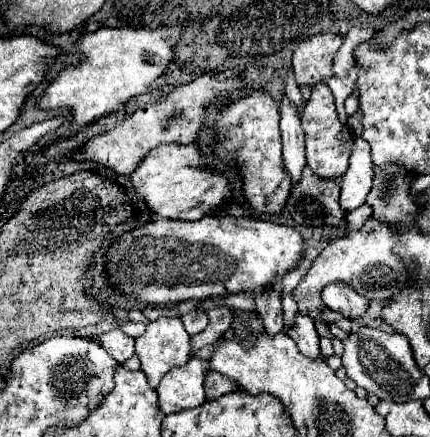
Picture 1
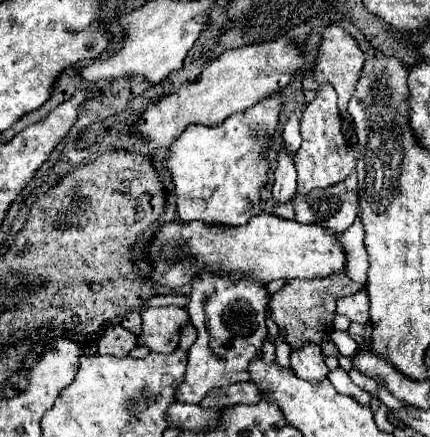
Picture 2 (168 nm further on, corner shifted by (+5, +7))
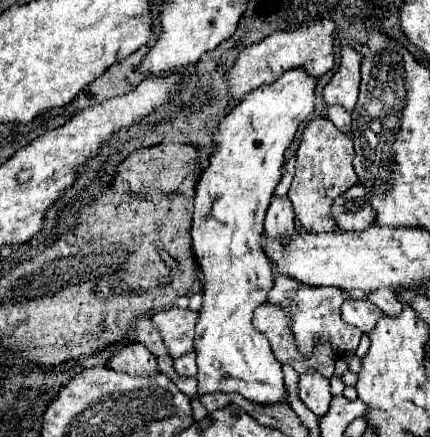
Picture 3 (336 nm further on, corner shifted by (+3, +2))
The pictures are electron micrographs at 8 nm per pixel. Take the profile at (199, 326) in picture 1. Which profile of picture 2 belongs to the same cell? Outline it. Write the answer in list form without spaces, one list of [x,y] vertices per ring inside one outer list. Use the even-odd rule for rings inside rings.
[[[186,325],[184,331],[180,333],[180,349],[188,351],[194,341],[196,341],[196,329],[192,325]]]

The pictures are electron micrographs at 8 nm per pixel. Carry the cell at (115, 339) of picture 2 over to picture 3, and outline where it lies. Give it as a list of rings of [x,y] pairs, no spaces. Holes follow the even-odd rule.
[[[132,342],[122,346],[108,364],[112,370],[122,370],[134,376],[144,376],[144,374],[154,374],[156,372],[156,356],[142,346],[140,342]]]

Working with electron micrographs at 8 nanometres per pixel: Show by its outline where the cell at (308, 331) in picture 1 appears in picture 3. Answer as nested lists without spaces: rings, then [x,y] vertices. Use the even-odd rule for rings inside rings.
[[[302,374],[298,380],[298,396],[318,418],[322,418],[328,412],[332,400],[330,382],[322,378],[322,374]]]

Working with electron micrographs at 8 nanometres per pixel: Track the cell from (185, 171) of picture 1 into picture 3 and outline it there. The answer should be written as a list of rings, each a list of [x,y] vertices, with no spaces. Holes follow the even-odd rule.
[[[288,70],[272,84],[260,86],[244,96],[244,100],[220,122],[214,130],[214,152],[208,158],[208,168],[202,172],[196,198],[194,198],[194,220],[192,220],[192,250],[198,266],[204,274],[204,302],[198,312],[194,352],[198,356],[198,396],[210,392],[238,392],[246,400],[260,404],[274,404],[284,400],[284,380],[280,362],[270,350],[264,334],[258,334],[252,326],[252,312],[274,286],[272,266],[260,246],[264,232],[264,216],[272,202],[274,188],[280,182],[280,170],[284,164],[284,152],[294,140],[294,134],[304,118],[314,110],[314,86],[316,80],[304,70]]]

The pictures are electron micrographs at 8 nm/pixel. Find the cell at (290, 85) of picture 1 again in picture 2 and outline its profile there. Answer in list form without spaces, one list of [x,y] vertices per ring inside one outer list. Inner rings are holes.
[[[292,115],[288,119],[288,123],[284,125],[284,133],[282,133],[282,139],[284,139],[284,147],[288,151],[288,155],[294,157],[294,153],[300,149],[300,127],[298,127],[298,119]]]

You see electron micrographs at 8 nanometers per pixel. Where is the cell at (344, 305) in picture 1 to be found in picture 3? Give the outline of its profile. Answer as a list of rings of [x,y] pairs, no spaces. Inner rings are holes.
[[[348,300],[340,306],[342,310],[342,320],[346,324],[358,326],[362,332],[370,332],[378,318],[382,316],[382,310],[378,310],[374,304],[366,302],[366,300]]]

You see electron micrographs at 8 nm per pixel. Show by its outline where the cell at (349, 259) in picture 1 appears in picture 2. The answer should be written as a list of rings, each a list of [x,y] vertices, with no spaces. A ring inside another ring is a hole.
[[[344,273],[336,277],[324,277],[324,279],[308,279],[308,281],[296,279],[270,297],[268,311],[272,321],[278,325],[278,329],[284,331],[284,341],[290,345],[292,351],[296,351],[306,343],[322,345],[324,341],[330,341],[330,335],[334,331],[330,321],[336,315],[336,305],[334,305],[336,299],[348,297],[358,291],[360,291],[360,285],[352,285],[352,281],[344,277]]]

